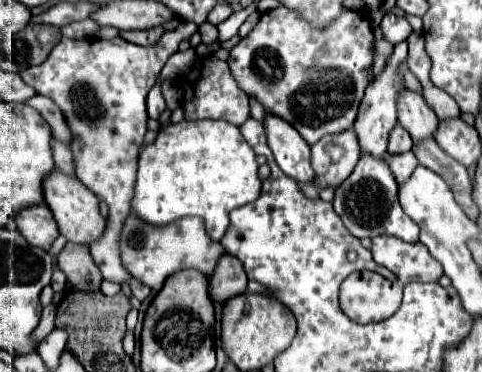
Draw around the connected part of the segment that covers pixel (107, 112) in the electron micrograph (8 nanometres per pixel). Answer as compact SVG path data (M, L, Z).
M182 21L178 25L178 29L168 31L162 35L162 39L158 41L158 45L150 45L150 47L140 47L134 43L124 41L122 37L104 41L104 39L62 39L50 53L50 57L38 65L38 67L30 67L20 71L20 77L32 85L36 89L36 93L52 97L54 103L64 111L66 121L72 129L74 141L72 141L72 153L74 153L74 165L76 165L76 175L78 179L100 199L104 199L108 203L110 215L108 215L108 227L104 231L104 235L90 245L90 253L94 257L94 263L98 265L98 269L102 271L104 279L120 283L120 281L128 281L132 295L140 301L144 301L150 293L150 287L146 287L144 283L136 281L134 277L130 277L130 273L122 267L120 263L120 231L122 231L122 221L126 219L128 211L130 211L130 201L134 197L134 181L136 181L136 169L138 169L138 153L140 153L140 145L144 141L144 133L146 133L146 123L148 123L148 113L146 113L146 95L148 91L156 85L160 71L164 67L164 63L168 61L168 57L172 53L178 51L178 43L182 39L188 39L194 31L198 31L198 25L190 23L190 21Z

